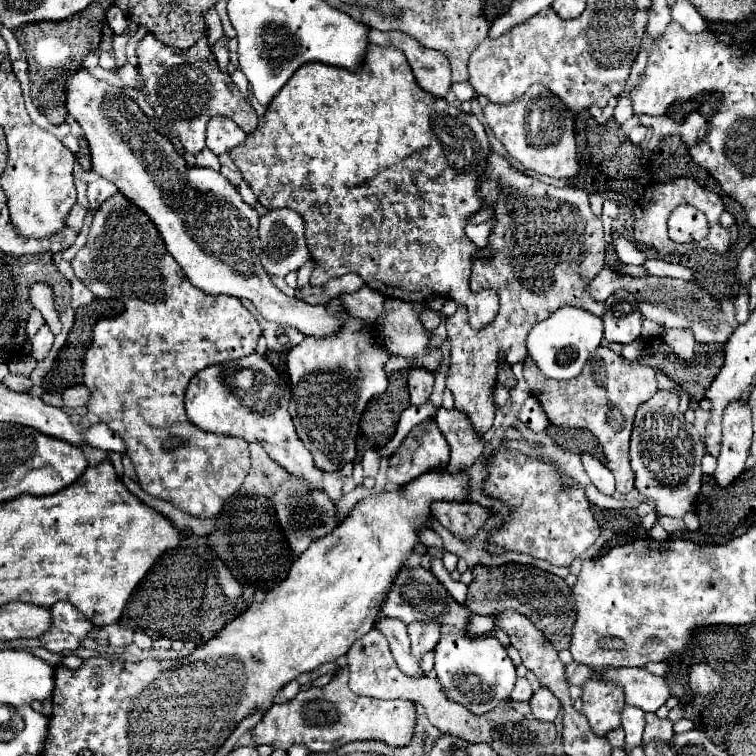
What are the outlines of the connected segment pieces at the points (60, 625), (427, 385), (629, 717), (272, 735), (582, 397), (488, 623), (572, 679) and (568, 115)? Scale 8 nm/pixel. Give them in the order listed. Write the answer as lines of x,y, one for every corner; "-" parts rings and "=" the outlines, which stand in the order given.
57,602
51,608
51,626
39,636
43,648
49,652
73,652
89,636
93,624
87,622
69,602
=
413,368
409,370
409,392
411,392
411,404
425,404
429,400
429,394
433,390
433,372
425,368
=
625,706
623,714
621,714
621,724
623,730
627,734
625,738
625,748
633,748
641,744
641,736
643,736
643,726
645,726
645,718
643,718
643,710
635,708
635,706
=
348,667
339,670
338,674
323,688
309,688
305,692
299,692
293,700
287,700
285,704
271,704
271,708
265,712
261,722
251,730
255,746
269,744
271,748
287,750
293,744
301,744
309,748
309,752
331,752
339,746
353,742
353,740
383,740
389,746
405,746
415,730
415,708
413,702
407,700
377,700
369,696
357,696
349,690
=
597,348
583,372
573,380
551,380
543,376
533,360
525,360
525,380
531,394
541,402
551,424
561,428
585,428
595,434
607,456
607,468
615,474
617,492
627,494
635,488
629,468
629,436
637,408
647,402
659,388
655,370
639,362
629,362
609,348
=
475,616
471,618
471,626
467,628
467,632
489,632
493,630
495,620
493,618
483,618
483,616
=
571,662
565,666
565,674
567,674
567,682
575,684
575,686
585,686
585,682
593,676
593,668
581,664
581,662
=
531,86
527,94
513,104
487,104
483,108
487,124
495,138
507,148
507,152
519,160
527,170
553,178
573,178
579,172
575,136
573,136
573,112
569,112
559,98
555,98
545,86

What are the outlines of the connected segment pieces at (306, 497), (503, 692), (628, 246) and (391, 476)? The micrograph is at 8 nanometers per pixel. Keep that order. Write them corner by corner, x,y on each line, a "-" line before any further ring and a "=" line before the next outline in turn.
291,476
291,480
287,480
275,492
273,506
275,506
277,520
279,520
279,526
283,530
283,536
289,538
289,544
291,544
291,550
293,550
295,556
305,552
305,548
313,540
323,538
327,532
333,530
333,526
337,526
337,512
335,512
335,506
331,502
331,498
323,490
319,490
315,486
309,486
307,482
299,480
295,476
=
445,636
435,646
435,670
443,690
465,708
475,714
485,714
493,710
501,700
509,698
515,686
515,666
507,656
507,650
493,636
469,640
467,636
=
622,237
615,238
613,243
619,260
625,264
640,266
647,259
645,253
637,249
634,243
=
427,418
409,432
399,450
389,458
387,480
403,486
427,470
449,464
449,444
437,422

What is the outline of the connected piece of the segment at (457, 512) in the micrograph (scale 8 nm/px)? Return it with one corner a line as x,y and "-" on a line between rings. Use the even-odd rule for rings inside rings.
433,502
433,516
455,536
473,538
489,518
493,510
471,502

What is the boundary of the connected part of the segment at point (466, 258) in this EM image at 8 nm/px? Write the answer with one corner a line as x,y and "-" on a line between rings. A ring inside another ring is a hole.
369,44
361,70
345,70
335,68
321,62
307,62
301,66
293,78
281,88
281,92
273,98
271,106
267,108
265,118
259,122
259,126
247,136
247,140
233,148
231,160
241,170
243,178
255,192
257,200
265,208
295,208
305,218
305,236
307,246
315,260
315,270
311,274
311,286
319,286
331,278
339,278
343,274
359,274
367,286
373,290
401,300
413,300
413,302
425,302
431,294
439,294
443,298
451,298
457,304
471,306
475,300
475,294
469,288
469,274
471,274
471,260
475,254
479,254
479,248
465,236
465,220
481,210
481,200
475,194
477,188
477,176
481,174
487,156
489,156
489,140
481,126
481,122
473,114
465,114
455,106
449,106
443,98
435,98
421,90
413,78
411,66
407,64
405,54
401,54
399,48
381,48
377,44

